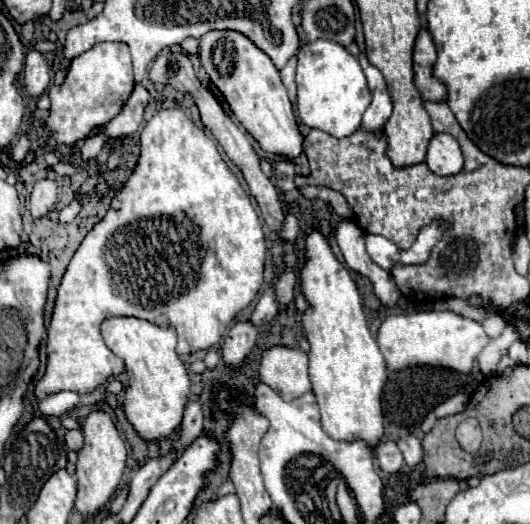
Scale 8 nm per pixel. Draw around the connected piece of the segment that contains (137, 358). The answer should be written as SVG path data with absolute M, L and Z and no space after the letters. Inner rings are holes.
M110 318L102 322L102 336L106 346L126 364L126 396L124 412L144 442L168 440L180 428L184 408L190 394L190 378L186 366L176 354L176 332L172 328L158 328L146 320Z

